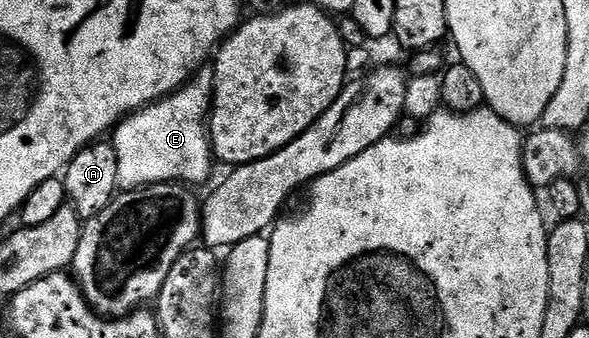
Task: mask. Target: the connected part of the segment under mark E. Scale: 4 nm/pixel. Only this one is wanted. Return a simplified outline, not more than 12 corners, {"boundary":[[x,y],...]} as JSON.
{"boundary":[[213,71],[129,114],[124,190],[211,176]]}

